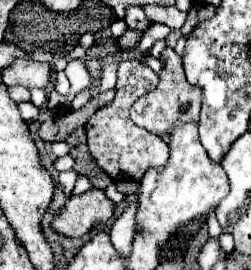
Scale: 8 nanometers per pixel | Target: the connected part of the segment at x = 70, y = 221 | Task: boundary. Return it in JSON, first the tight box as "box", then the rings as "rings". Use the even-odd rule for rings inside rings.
{"box":[52,188,114,238],"rings":[[[92,188],[82,196],[70,196],[62,212],[52,220],[52,228],[58,234],[80,238],[94,226],[104,224],[114,214],[114,202],[106,198],[104,190]]]}

